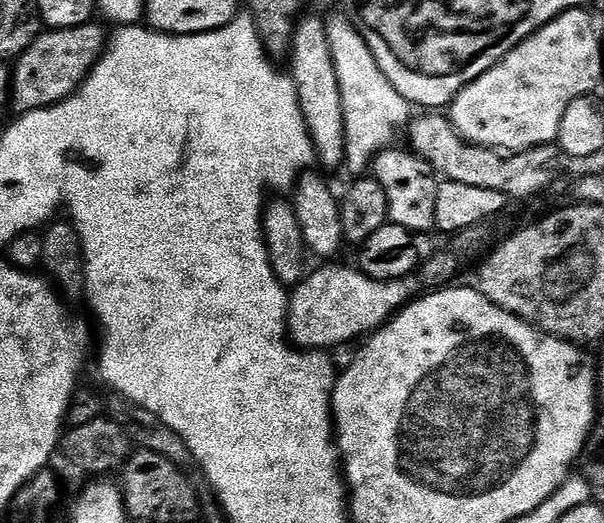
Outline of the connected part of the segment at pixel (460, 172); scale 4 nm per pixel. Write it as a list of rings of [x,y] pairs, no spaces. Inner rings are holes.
[[[421,114],[421,116],[408,125],[408,147],[417,155],[422,156],[431,165],[438,177],[451,182],[463,182],[466,186],[483,186],[486,190],[499,190],[499,194],[508,196],[510,201],[533,200],[540,192],[545,192],[561,176],[565,168],[566,157],[556,143],[544,144],[528,148],[522,152],[504,153],[495,148],[484,148],[478,144],[469,144],[455,130],[452,120],[445,114]]]

